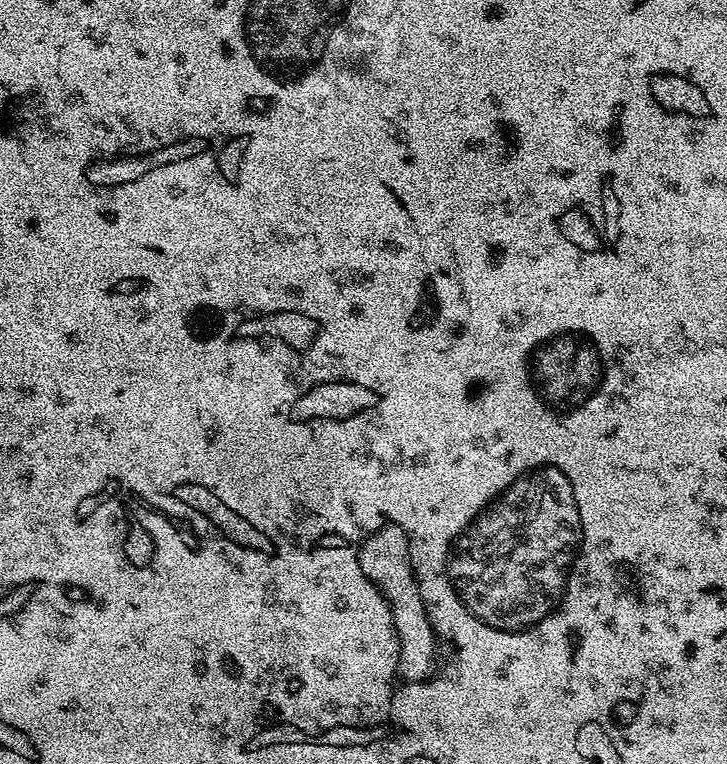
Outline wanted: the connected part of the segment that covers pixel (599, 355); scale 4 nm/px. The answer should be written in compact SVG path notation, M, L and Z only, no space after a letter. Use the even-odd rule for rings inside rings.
M556 328L556 332L540 336L540 340L528 348L528 356L524 356L524 376L528 376L528 388L532 388L536 404L540 404L544 412L552 412L552 416L564 420L564 416L576 416L580 408L588 408L588 404L600 396L604 380L608 380L608 364L604 364L604 352L600 352L600 344L596 344L592 332L584 332L584 328Z

